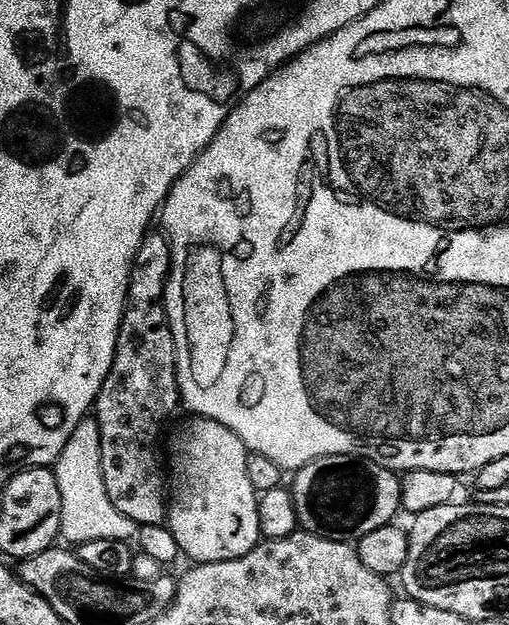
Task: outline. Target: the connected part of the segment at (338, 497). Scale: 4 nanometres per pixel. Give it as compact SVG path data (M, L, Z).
M322 456L299 469L292 480L295 481L289 484L289 491L297 510L299 528L326 540L357 542L365 538L365 534L373 534L373 530L381 530L392 523L403 507L402 479L385 466L361 460L358 456Z

